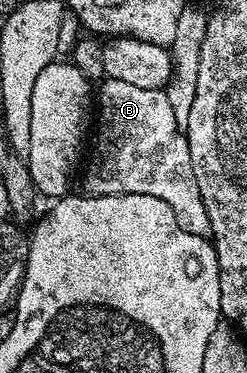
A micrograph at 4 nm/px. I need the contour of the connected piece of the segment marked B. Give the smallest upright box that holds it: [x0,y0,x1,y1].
[82,78,212,236]

